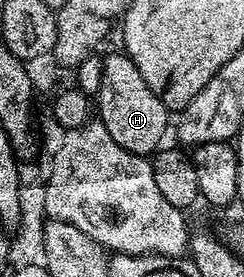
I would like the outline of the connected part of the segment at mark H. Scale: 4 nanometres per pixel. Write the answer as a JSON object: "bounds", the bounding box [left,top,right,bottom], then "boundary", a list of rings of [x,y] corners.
{"bounds":[97,53,169,156],"boundary":[[[126,53],[106,56],[103,62],[103,76],[97,94],[97,115],[103,127],[109,129],[109,137],[121,145],[121,149],[129,149],[134,155],[150,156],[164,142],[167,135],[167,115],[169,109],[161,101],[149,85],[145,85],[145,77],[141,77],[141,69],[133,65]]]}

